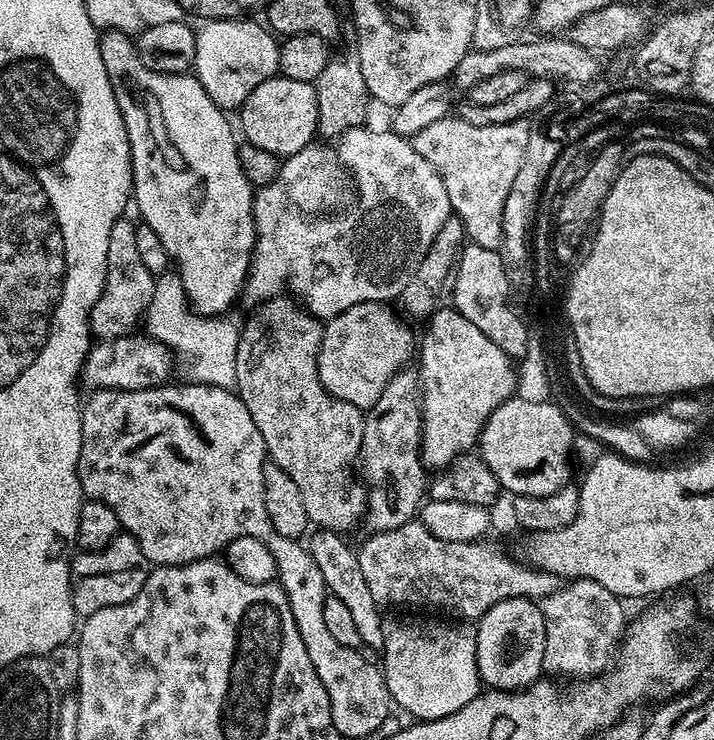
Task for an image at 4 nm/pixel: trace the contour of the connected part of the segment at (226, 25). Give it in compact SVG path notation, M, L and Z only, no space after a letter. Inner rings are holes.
M252 18L209 20L204 26L209 29L199 29L196 32L194 75L219 108L239 109L255 88L277 75L280 44L277 37L263 23L260 24L255 24Z

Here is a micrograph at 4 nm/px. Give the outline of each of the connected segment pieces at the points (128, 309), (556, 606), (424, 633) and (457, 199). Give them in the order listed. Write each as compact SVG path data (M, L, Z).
M128 218L116 220L110 229L110 246L106 246L104 289L98 302L94 302L88 319L91 335L97 341L133 335L139 329L136 327L139 326L140 319L147 314L148 307L156 296L156 284L157 277L153 276L150 270L146 270L141 256L138 255L136 224L128 221Z
M576 578L565 584L565 588L557 587L542 601L546 626L544 672L553 677L599 677L613 667L622 643L626 619L621 597L610 594L606 586L598 586L593 580Z
M448 622L452 624L388 624L384 630L384 664L382 671L388 693L397 709L405 708L413 721L446 718L466 702L470 702L482 691L480 671L476 665L476 628L468 622Z
M449 114L410 137L410 143L442 178L446 194L450 198L453 213L464 223L465 237L471 243L499 249L503 245L502 210L506 206L506 194L526 154L526 138L530 138L530 123L527 119L474 126Z

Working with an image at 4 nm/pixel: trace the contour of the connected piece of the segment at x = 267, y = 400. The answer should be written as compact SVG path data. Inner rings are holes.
M288 294L264 301L257 312L260 313L240 328L235 391L246 410L250 410L250 418L254 418L258 434L262 434L264 451L271 463L286 470L298 485L309 521L317 529L348 534L359 520L361 523L365 519L368 507L368 494L358 479L357 468L365 413L350 402L334 398L324 389L318 374L318 350L324 337L324 324L317 317Z

